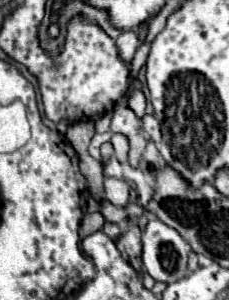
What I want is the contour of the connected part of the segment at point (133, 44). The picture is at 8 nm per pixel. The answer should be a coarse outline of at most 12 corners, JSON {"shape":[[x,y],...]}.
{"shape":[[123,32],[115,42],[125,62],[139,46],[137,32]]}

